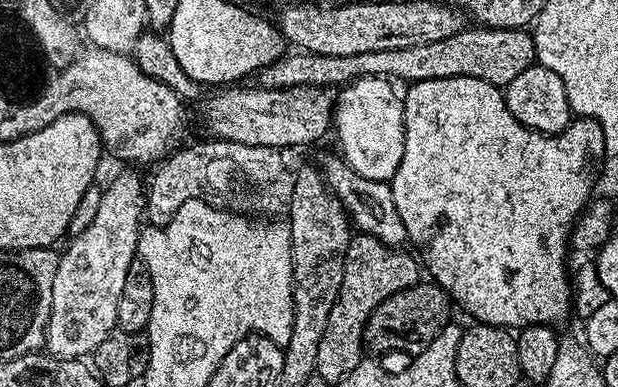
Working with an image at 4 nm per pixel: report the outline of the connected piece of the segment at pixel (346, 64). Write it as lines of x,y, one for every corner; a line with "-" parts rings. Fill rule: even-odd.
483,25
465,27
445,41
427,42
426,45
406,46
396,50
379,50
375,53
352,54
350,57
330,57
328,54
310,54
301,51
291,53
282,55
278,61
260,69
258,81
261,86
267,89
292,88
292,86
328,89
333,87
332,85
345,86
364,76
402,79
406,81
405,83
468,76
505,87
525,68
533,66
536,60
536,46
529,30

